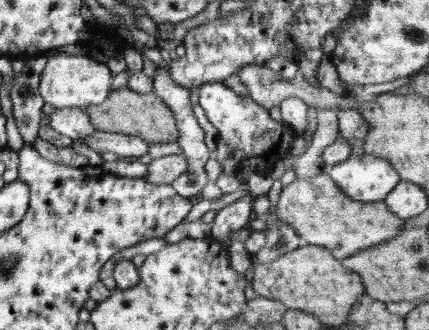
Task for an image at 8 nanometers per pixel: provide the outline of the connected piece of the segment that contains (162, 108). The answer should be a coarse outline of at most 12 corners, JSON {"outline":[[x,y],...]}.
{"outline":[[123,86],[85,111],[96,131],[177,142],[173,111]]}

